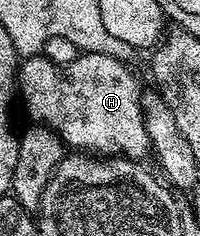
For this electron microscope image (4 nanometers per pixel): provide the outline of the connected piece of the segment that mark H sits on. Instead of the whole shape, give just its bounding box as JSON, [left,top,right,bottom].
[16,51,152,161]

